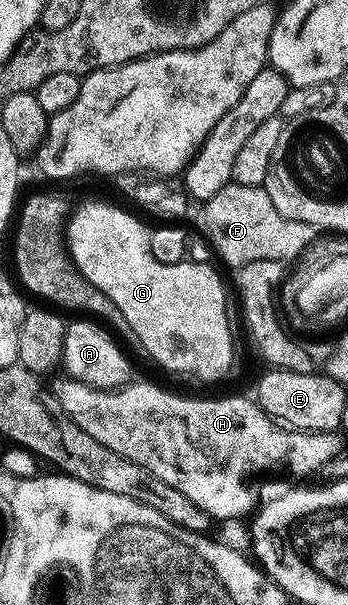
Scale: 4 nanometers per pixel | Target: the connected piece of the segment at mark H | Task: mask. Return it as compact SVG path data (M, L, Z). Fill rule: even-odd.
M60 378L53 386L56 403L62 413L87 430L95 442L103 442L107 450L139 462L155 478L163 478L167 486L175 486L179 494L187 494L195 506L199 506L214 521L233 520L245 516L257 504L257 496L249 489L249 479L264 472L277 472L289 468L293 476L309 476L318 471L317 440L313 434L306 434L288 426L282 426L262 410L260 404L245 396L221 396L218 400L192 400L189 396L176 396L157 384L136 384L130 382L124 388L106 390L92 388L78 380Z

